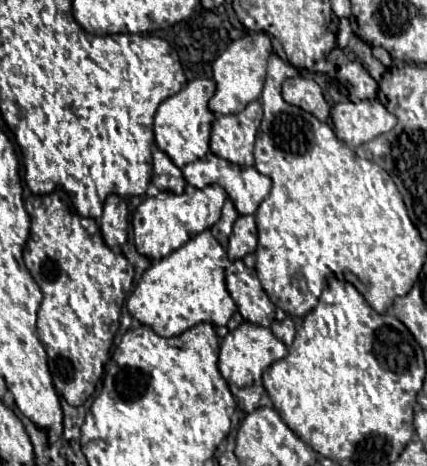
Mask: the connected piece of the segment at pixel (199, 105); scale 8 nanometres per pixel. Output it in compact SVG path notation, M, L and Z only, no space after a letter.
M192 79L182 87L180 93L160 103L154 115L156 145L164 153L168 153L168 157L172 157L176 167L184 167L196 159L202 159L208 153L210 129L214 121L214 113L208 109L208 101L214 93L216 93L216 83L212 79Z

